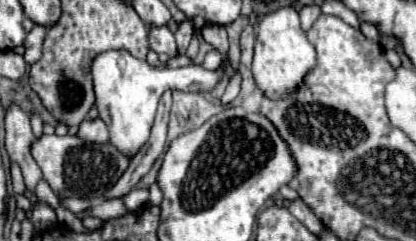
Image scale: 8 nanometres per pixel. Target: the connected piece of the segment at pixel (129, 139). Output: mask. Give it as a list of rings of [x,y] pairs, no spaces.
[[[207,25],[201,29],[201,35],[223,35],[223,61],[217,69],[205,69],[199,65],[187,65],[177,69],[157,69],[147,61],[137,61],[129,57],[125,51],[109,51],[95,57],[91,75],[95,85],[95,105],[99,109],[99,117],[109,127],[109,141],[117,147],[119,153],[125,157],[133,157],[149,139],[149,131],[155,119],[159,97],[165,89],[179,89],[179,91],[213,91],[213,87],[225,75],[225,63],[229,61],[229,43],[227,31],[221,25]]]

